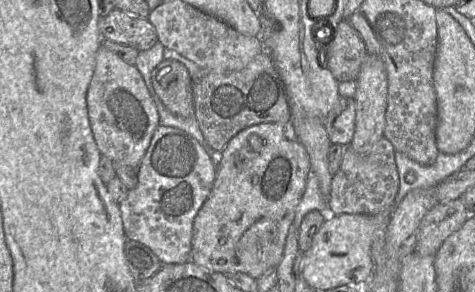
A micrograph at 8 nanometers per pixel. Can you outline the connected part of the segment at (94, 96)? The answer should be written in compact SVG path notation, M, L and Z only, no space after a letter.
M100 45L95 56L95 68L87 89L87 110L93 137L101 155L113 162L123 162L134 168L140 165L159 124L159 114L145 81L135 65L127 64L118 55Z

